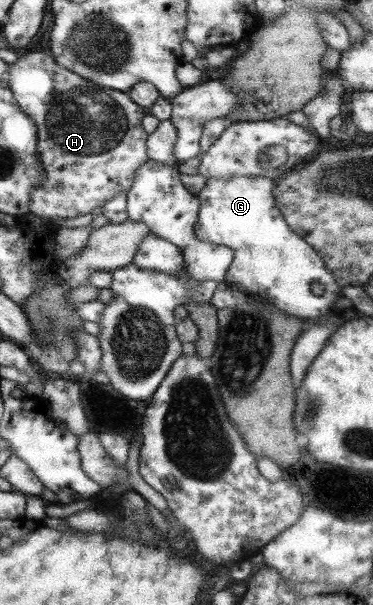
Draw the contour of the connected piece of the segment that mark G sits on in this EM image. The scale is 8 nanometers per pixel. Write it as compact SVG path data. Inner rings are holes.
M232 176L229 180L217 180L217 178L208 178L204 187L196 194L198 198L198 203L200 208L198 209L197 214L197 226L194 227L194 233L196 233L196 239L200 241L208 241L211 243L216 243L222 246L227 247L230 251L233 252L233 259L231 264L227 269L225 274L226 280L225 284L236 284L242 286L245 292L247 293L247 299L256 298L257 300L268 301L276 309L280 309L285 315L296 316L297 319L325 319L329 317L336 317L336 311L333 307L336 301L340 301L340 297L343 297L342 292L340 292L340 286L336 284L333 276L328 272L324 266L324 261L321 259L319 254L314 254L313 248L310 248L304 240L300 240L292 230L288 230L288 225L284 220L283 216L280 214L278 208L276 208L274 196L272 196L274 182L266 177L256 176L256 177L244 177L244 176ZM312 284L320 284L322 288L322 294L316 296L310 291L310 286Z

